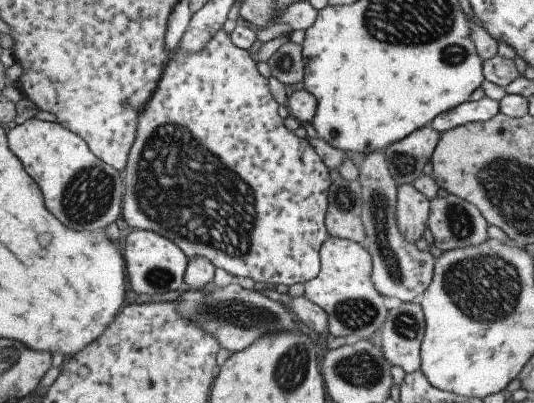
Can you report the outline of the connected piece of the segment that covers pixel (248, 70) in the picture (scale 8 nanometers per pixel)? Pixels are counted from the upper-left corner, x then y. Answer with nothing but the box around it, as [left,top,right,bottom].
[121,29,331,286]

